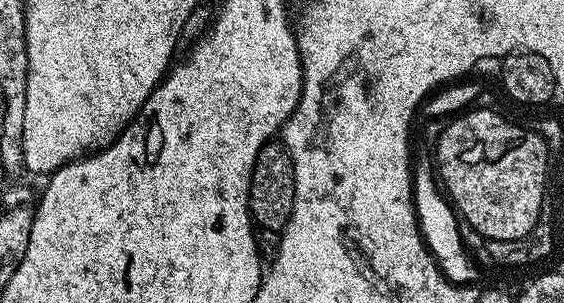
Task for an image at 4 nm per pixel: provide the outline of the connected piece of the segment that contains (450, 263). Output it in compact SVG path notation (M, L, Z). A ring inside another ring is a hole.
M417 153L415 155L412 172L412 189L414 191L414 208L417 212L418 226L421 228L422 238L425 240L426 246L429 248L439 268L441 268L442 274L450 282L458 285L477 283L478 270L464 252L459 217L453 205L439 190L431 155L430 158L426 154L418 155Z

